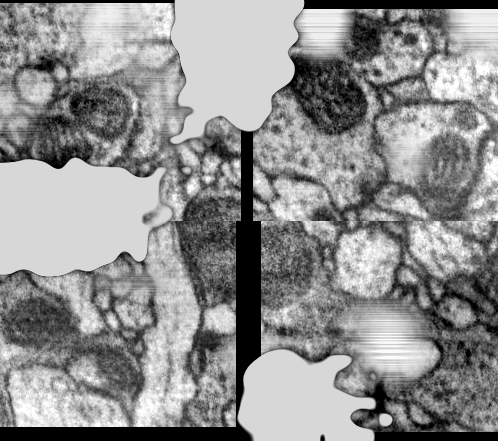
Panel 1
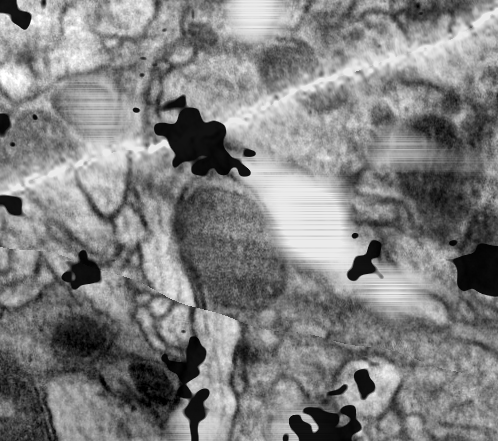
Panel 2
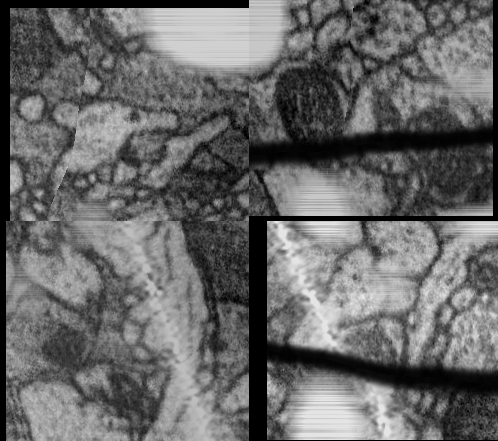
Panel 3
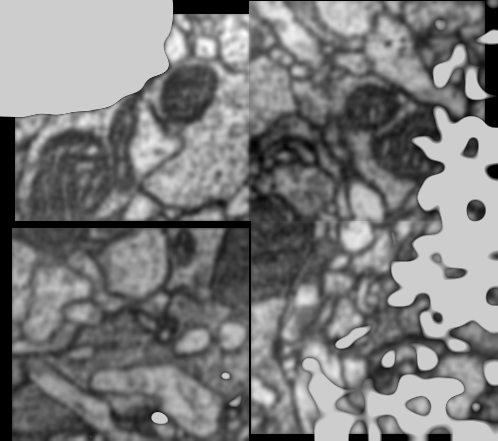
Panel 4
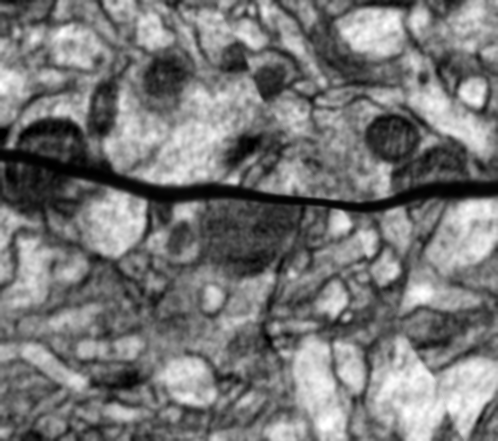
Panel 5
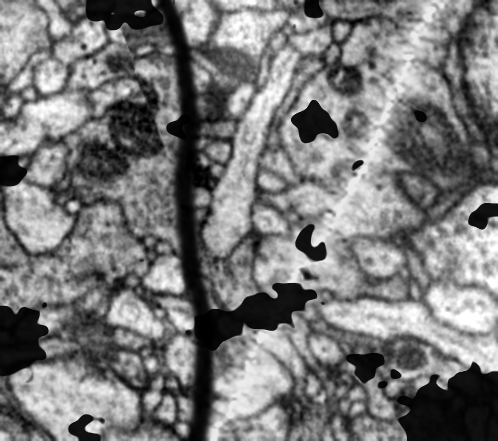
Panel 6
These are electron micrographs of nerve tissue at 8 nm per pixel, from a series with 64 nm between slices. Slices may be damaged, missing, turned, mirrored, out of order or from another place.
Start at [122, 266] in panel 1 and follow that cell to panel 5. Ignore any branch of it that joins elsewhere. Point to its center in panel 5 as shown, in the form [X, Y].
[312, 278]

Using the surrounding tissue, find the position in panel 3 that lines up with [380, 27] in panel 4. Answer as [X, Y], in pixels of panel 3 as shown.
[362, 264]

